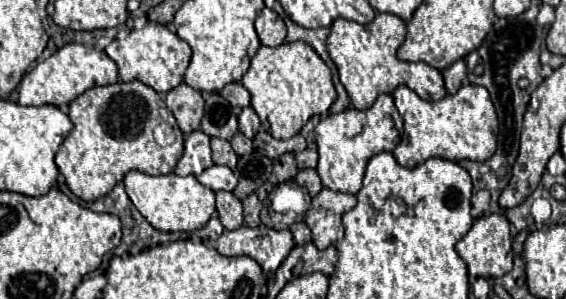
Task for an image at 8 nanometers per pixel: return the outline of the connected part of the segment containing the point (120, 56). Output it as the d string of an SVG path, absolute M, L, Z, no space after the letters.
M147 22L141 30L133 30L125 40L115 38L107 48L107 56L117 64L119 78L123 82L139 80L151 86L155 92L169 92L183 82L185 70L191 62L191 48L173 30L163 24Z

